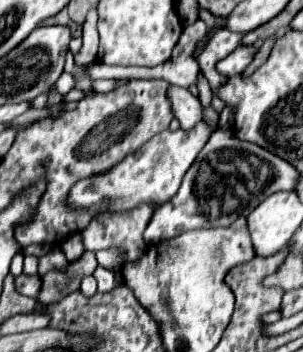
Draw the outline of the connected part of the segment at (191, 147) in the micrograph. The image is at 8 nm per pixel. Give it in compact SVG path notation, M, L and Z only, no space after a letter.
M202 118L198 126L190 128L190 132L178 128L176 132L166 130L154 136L140 150L136 150L134 154L128 154L126 160L116 164L112 170L94 178L80 180L70 192L70 198L68 198L70 206L92 206L102 198L110 198L112 204L108 212L120 212L120 210L134 208L140 202L156 202L156 204L168 202L174 196L174 192L180 188L182 176L186 174L186 170L192 166L192 162L196 160L196 156L200 154L200 150L216 130L218 130L218 124L208 124Z

